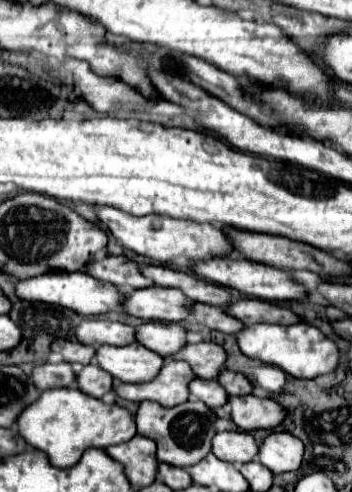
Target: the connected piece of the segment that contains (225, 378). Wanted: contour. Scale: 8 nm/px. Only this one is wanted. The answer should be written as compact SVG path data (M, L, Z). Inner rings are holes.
M221 371L219 383L227 389L229 395L249 395L253 391L251 381L243 373L235 373L235 371Z

